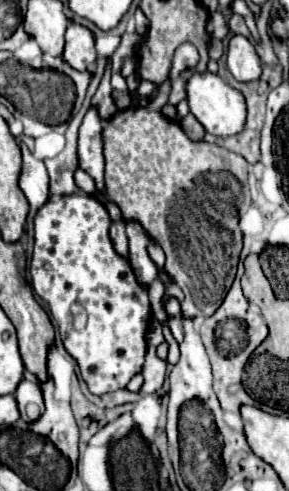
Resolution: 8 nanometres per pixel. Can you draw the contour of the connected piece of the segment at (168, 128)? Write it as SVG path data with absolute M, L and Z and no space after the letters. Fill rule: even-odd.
M158 88L158 96L146 106L132 106L116 112L104 124L104 182L110 200L120 208L126 222L138 222L148 236L158 242L166 254L164 270L182 288L182 316L212 316L224 302L242 250L242 232L238 226L238 202L244 200L248 162L218 144L194 142L174 120L166 120L160 108L166 104L168 88Z

